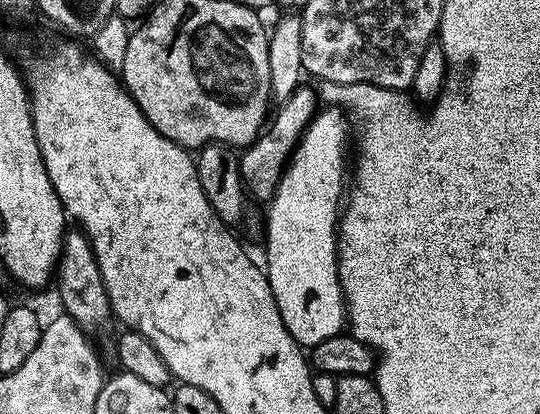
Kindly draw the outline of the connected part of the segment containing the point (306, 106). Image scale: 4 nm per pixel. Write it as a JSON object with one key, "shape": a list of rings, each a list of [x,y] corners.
{"shape":[[[300,85],[288,99],[282,100],[278,104],[279,112],[272,114],[269,119],[269,126],[260,134],[254,143],[242,148],[239,155],[239,172],[243,178],[244,188],[252,196],[269,201],[275,196],[275,187],[279,184],[279,179],[283,176],[283,168],[287,165],[287,160],[291,158],[291,152],[299,143],[299,138],[303,136],[303,131],[311,124],[320,110],[321,104],[315,96],[315,91],[308,85]]]}

